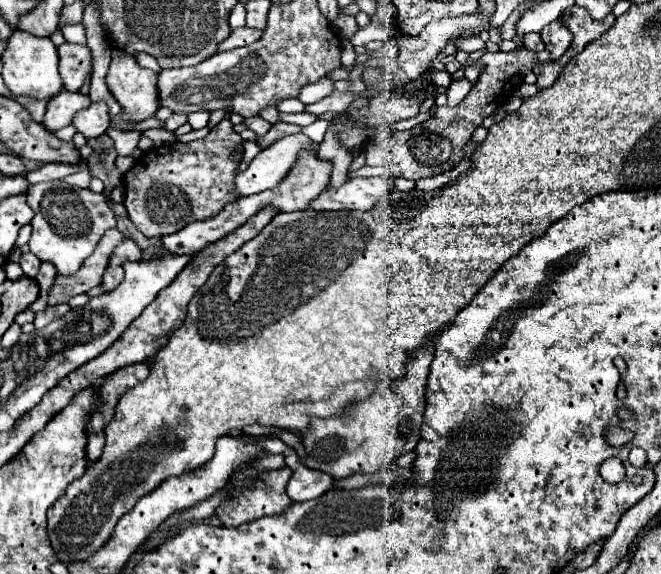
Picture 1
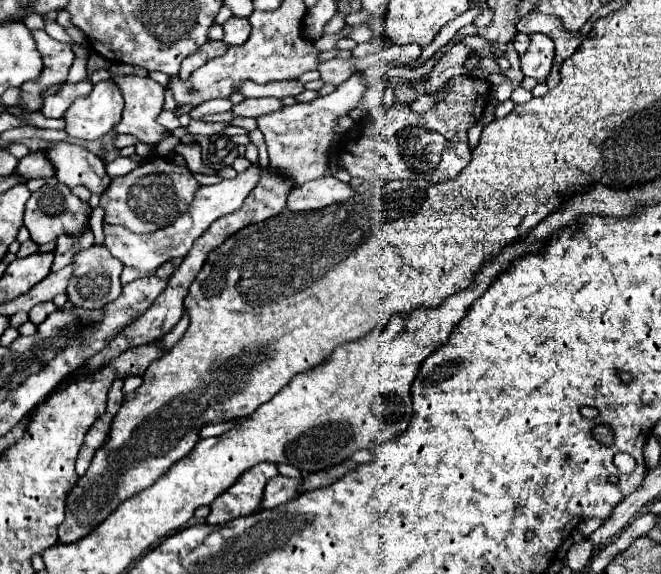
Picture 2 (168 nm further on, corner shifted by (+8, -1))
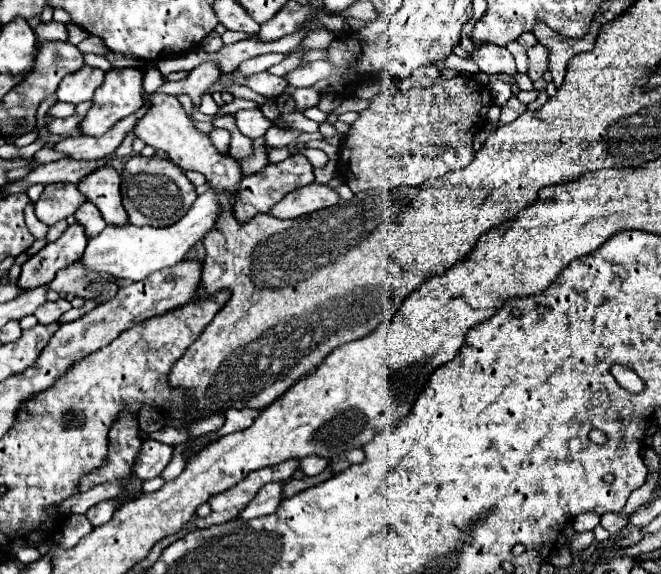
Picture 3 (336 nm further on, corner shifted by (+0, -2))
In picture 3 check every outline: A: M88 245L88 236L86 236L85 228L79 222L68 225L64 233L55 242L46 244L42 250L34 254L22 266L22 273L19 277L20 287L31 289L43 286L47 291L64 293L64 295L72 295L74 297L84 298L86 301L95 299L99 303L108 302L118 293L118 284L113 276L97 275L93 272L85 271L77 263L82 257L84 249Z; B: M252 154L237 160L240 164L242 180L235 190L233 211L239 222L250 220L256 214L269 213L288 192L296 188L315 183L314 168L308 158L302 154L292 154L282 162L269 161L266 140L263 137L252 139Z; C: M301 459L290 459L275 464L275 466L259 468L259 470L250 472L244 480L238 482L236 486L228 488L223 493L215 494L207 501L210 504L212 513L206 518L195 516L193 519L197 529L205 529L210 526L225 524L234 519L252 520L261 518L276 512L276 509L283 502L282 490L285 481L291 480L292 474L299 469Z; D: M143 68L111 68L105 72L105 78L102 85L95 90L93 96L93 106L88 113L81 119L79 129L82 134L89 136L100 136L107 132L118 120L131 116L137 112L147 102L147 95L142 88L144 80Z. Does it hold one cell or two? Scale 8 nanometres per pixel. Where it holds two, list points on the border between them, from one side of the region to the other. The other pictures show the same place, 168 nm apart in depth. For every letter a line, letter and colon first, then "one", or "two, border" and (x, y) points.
A: two, border (76, 263), (73, 262), (63, 267), (42, 285)
B: two, border (271, 163), (260, 171), (242, 177)
C: two, border (284, 481), (266, 483), (237, 514), (237, 518)
D: one

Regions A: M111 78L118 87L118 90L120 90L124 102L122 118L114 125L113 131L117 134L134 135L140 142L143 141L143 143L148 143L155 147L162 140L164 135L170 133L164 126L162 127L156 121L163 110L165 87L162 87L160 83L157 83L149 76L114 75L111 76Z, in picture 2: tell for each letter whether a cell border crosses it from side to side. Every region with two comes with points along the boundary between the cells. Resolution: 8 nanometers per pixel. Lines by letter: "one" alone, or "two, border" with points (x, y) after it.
A: one

